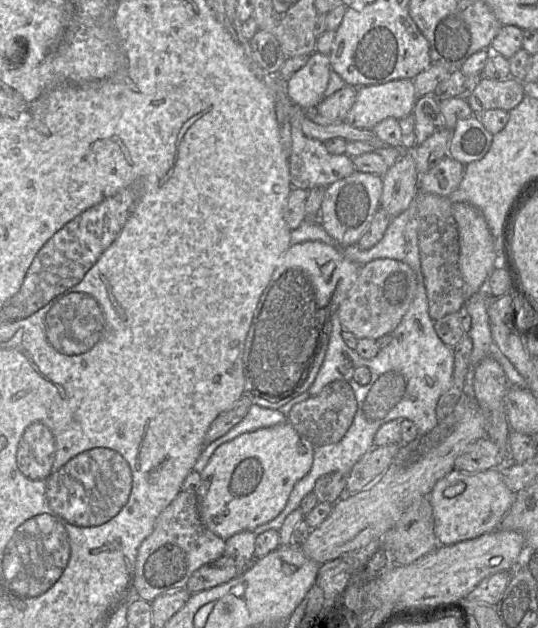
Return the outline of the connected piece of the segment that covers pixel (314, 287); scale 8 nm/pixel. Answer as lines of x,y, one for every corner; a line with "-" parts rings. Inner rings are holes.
321,241
291,245
281,257
254,312
245,342
244,396
255,405
279,409
298,395
308,391
325,359
330,334
331,316
357,280
360,267
336,248

